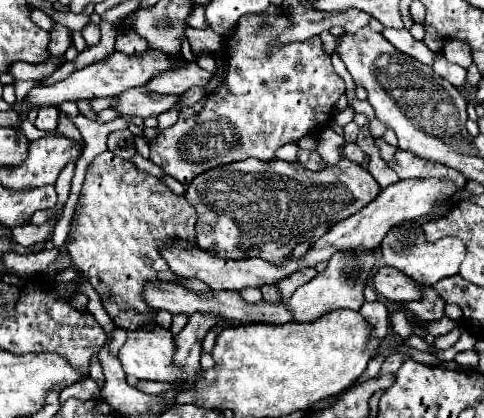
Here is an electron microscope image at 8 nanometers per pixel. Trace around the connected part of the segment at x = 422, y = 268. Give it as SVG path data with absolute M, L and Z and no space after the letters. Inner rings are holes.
M407 221L407 223L399 223L399 225L391 227L391 231L385 235L385 239L381 243L381 251L383 251L383 259L389 267L403 271L405 275L413 277L415 281L419 281L421 285L427 285L427 287L431 287L433 283L437 283L443 277L457 275L459 265L465 259L465 245L461 239L443 237L435 243L427 243L423 229L415 221Z

